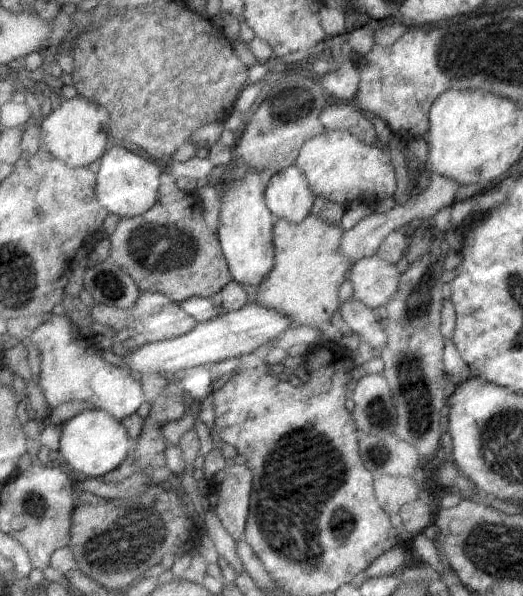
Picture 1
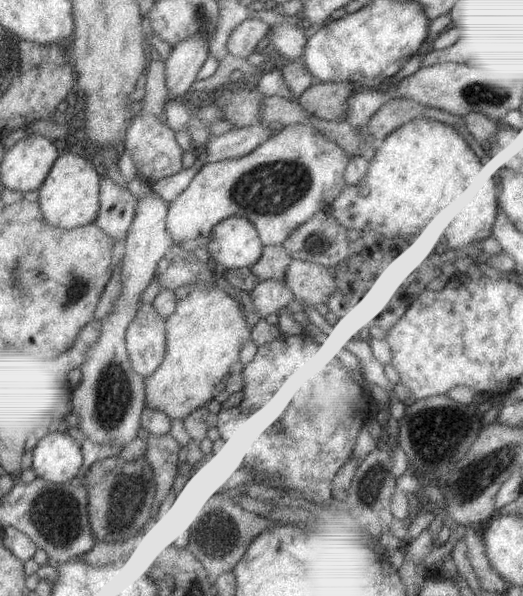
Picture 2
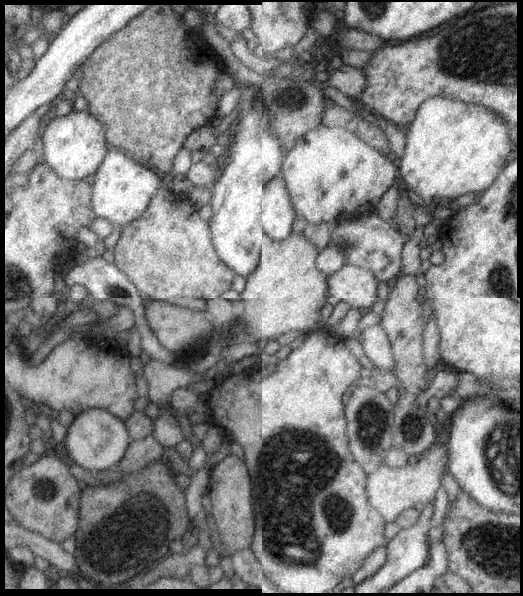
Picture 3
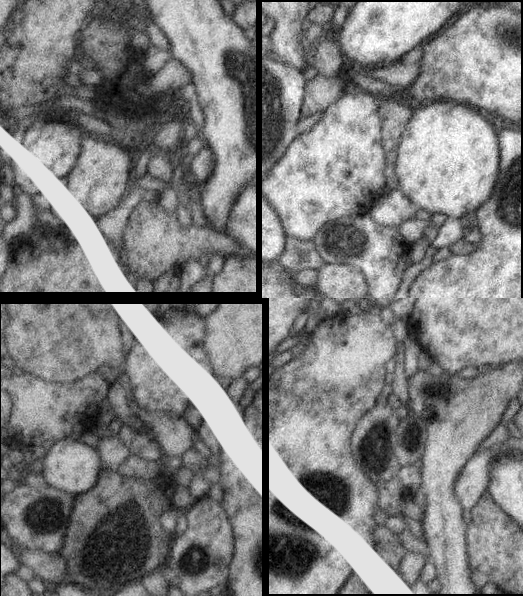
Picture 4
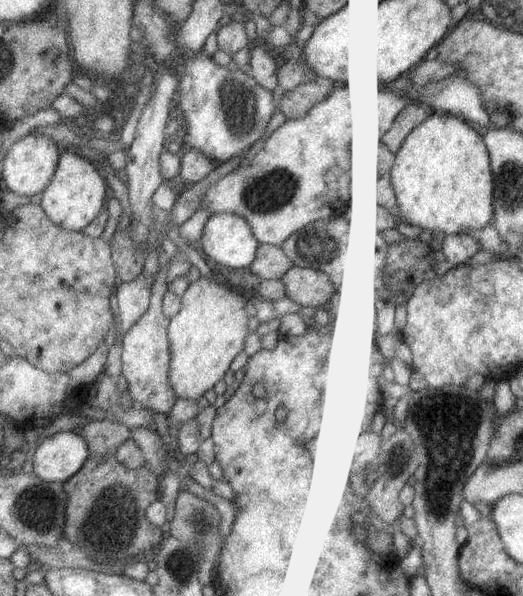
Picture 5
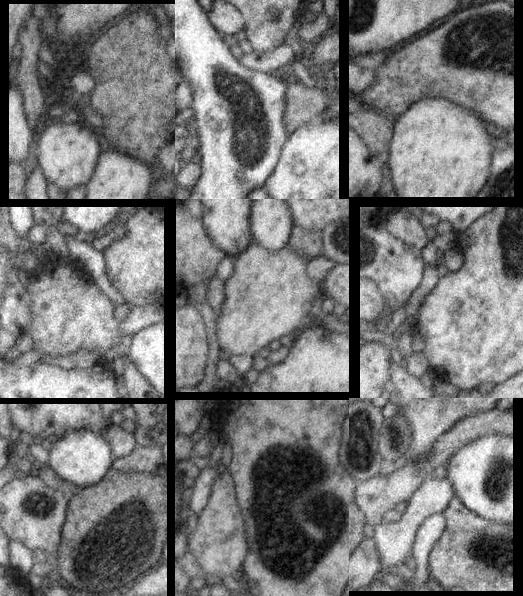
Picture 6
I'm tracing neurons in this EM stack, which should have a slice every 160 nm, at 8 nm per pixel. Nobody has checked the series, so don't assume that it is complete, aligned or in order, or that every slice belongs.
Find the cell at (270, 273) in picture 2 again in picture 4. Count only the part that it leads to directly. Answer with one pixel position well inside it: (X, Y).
(300, 255)

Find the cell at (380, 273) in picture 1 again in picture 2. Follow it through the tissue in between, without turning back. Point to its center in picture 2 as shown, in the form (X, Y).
(312, 284)

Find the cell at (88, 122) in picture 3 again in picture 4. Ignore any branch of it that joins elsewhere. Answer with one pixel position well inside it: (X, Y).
(53, 147)

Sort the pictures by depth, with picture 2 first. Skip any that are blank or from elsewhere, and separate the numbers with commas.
2, 5, 4, 6, 3, 1

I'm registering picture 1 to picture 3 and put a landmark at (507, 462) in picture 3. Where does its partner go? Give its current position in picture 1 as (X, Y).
(511, 466)

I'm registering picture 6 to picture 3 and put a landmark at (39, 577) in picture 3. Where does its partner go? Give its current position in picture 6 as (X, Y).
(28, 591)

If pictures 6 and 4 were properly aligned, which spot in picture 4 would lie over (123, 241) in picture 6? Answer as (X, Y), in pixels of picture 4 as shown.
(135, 221)

